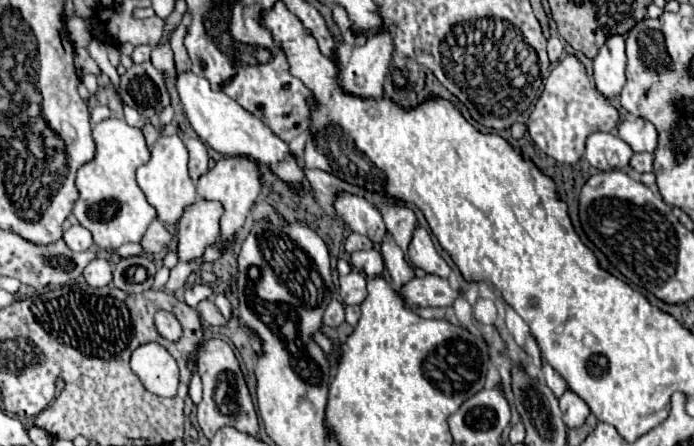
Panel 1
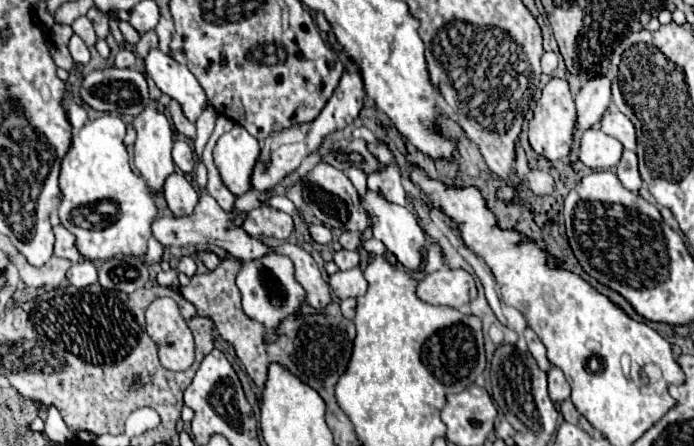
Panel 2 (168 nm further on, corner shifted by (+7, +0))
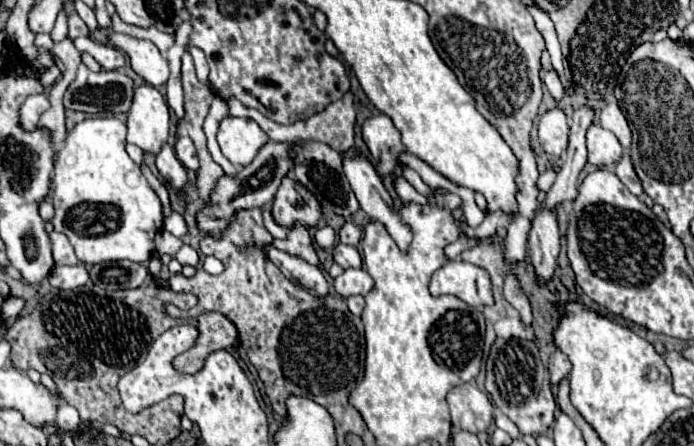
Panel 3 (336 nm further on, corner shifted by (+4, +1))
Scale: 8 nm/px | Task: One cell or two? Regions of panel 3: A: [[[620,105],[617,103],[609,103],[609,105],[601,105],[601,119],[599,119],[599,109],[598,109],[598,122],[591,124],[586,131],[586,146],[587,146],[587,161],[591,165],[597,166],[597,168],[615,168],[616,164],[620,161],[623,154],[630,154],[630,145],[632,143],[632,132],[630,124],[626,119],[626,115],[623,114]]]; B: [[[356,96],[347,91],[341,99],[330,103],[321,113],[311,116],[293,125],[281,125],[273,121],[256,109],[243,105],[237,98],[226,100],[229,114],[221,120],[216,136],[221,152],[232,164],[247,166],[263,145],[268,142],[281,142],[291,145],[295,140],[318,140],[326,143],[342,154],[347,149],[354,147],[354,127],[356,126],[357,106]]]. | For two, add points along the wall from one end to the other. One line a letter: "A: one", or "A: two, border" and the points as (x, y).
A: two, border (597, 122), (615, 136), (623, 153)
B: two, border (229, 114), (251, 118), (268, 136), (270, 141)

